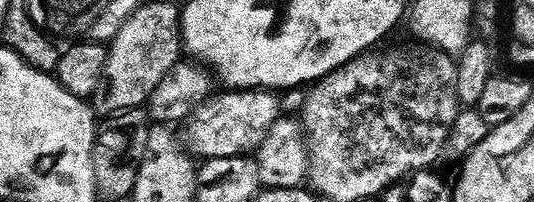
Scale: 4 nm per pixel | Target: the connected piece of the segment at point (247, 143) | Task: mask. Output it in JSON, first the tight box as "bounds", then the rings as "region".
{"bounds":[191,90,283,160],"region":[[[230,90],[207,101],[207,108],[193,121],[191,153],[203,160],[251,155],[264,144],[274,124],[283,117],[281,97],[269,90]]]}

